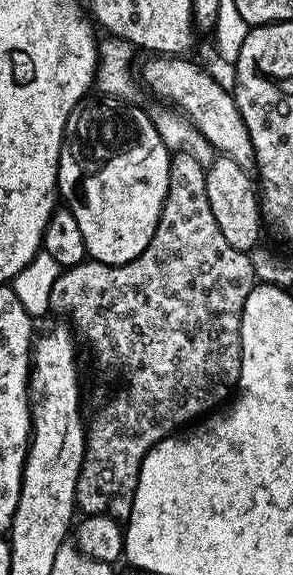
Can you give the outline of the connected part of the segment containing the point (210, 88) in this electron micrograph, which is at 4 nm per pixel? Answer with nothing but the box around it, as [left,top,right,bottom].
[143,55,255,171]

